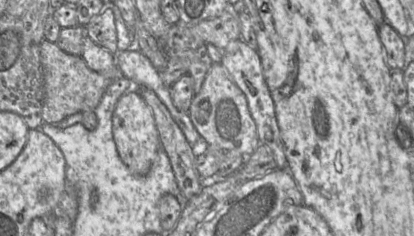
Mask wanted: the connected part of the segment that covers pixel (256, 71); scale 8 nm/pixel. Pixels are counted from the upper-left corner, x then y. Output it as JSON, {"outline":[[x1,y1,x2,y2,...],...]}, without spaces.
{"outline":[[242,39,231,41,224,49,220,63,247,98,249,111,257,126,260,144,264,144,272,150,277,165,276,169,286,169,288,161,277,121,275,104,266,83,257,50,252,49]]}

